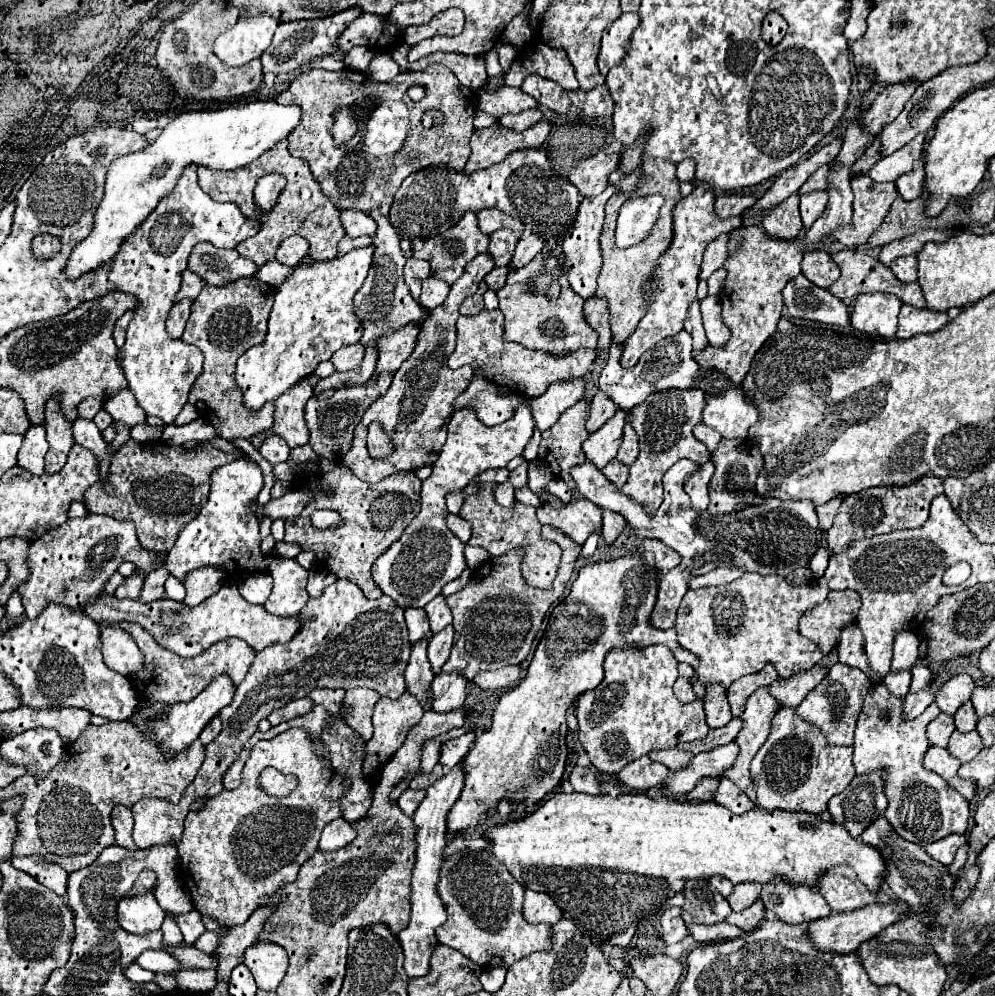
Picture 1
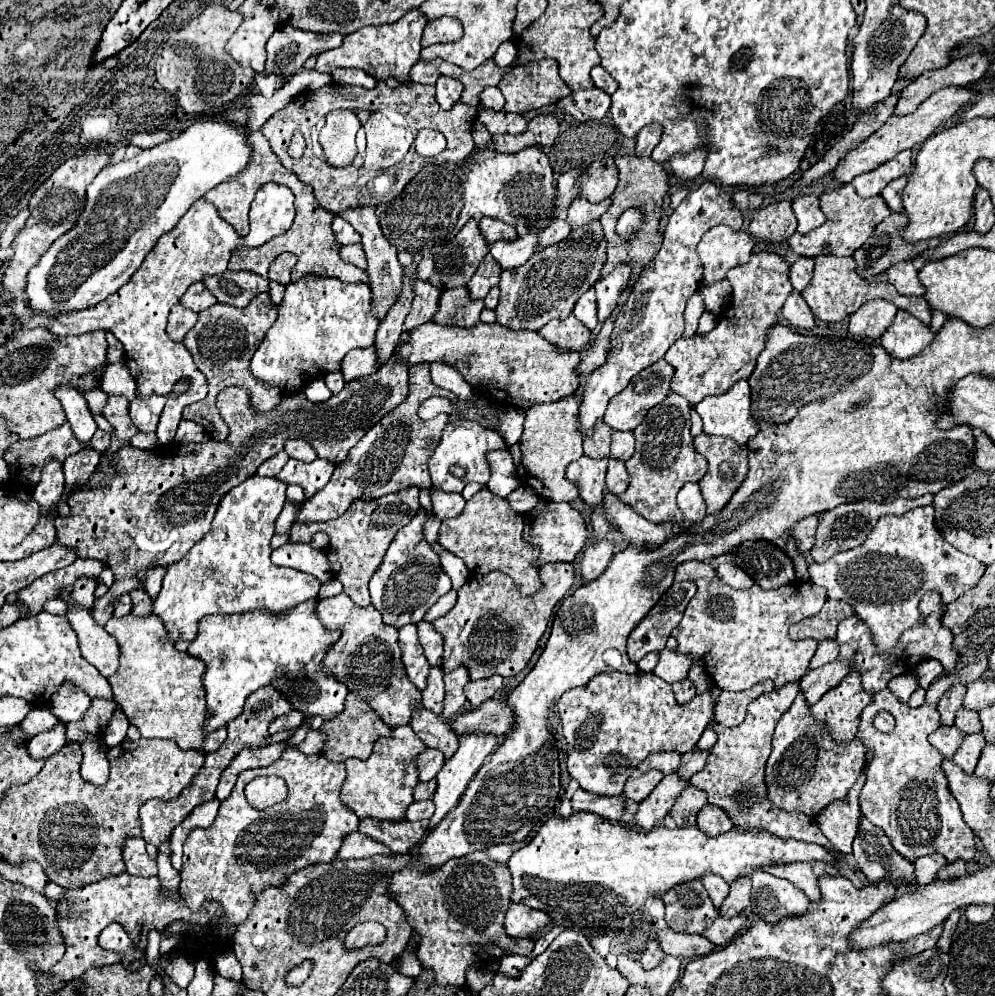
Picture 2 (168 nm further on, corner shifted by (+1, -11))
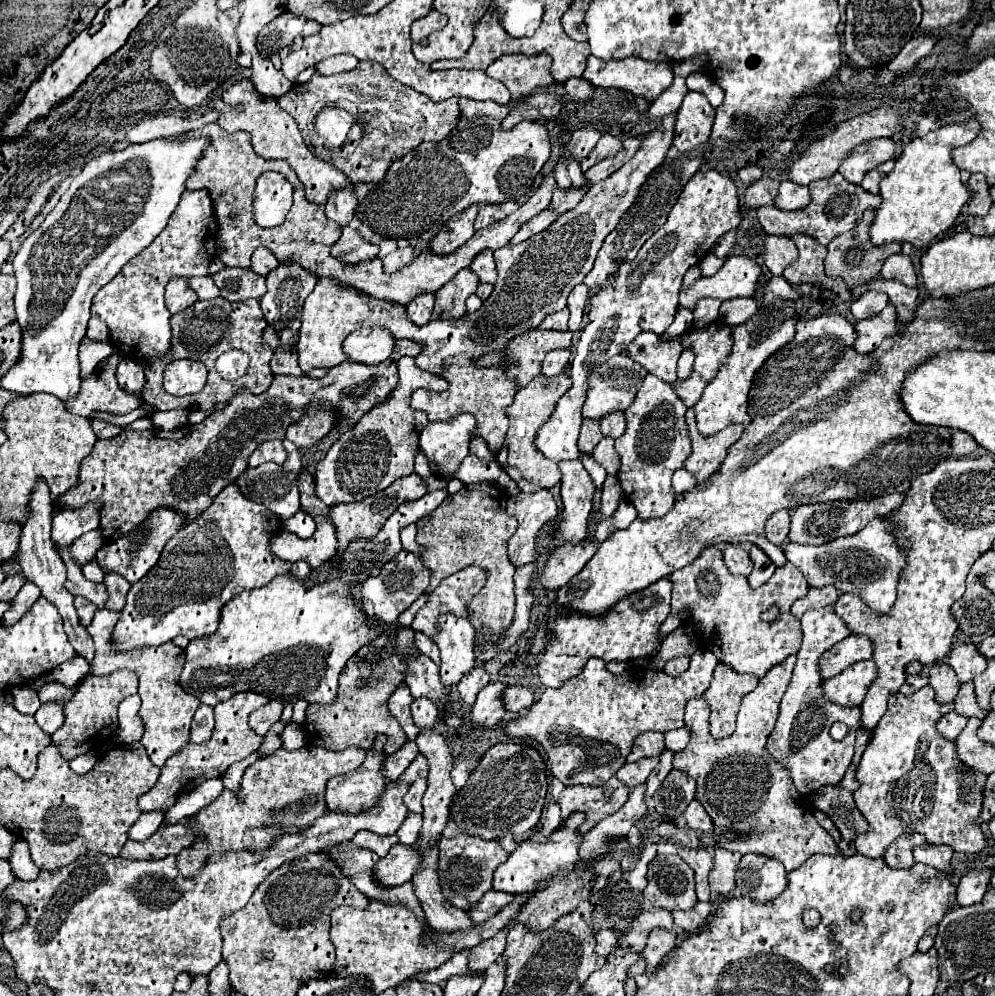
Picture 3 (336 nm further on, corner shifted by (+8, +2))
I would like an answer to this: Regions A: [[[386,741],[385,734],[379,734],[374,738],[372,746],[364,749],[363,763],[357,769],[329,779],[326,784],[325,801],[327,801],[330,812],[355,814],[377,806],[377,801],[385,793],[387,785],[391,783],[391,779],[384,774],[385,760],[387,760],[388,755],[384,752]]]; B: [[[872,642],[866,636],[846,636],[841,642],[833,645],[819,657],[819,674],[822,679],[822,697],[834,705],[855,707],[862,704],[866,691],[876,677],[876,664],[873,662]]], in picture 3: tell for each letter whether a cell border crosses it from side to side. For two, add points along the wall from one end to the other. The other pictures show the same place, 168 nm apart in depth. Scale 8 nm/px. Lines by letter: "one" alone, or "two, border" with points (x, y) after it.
A: one
B: two, border (871, 659), (855, 661), (839, 673), (822, 680)

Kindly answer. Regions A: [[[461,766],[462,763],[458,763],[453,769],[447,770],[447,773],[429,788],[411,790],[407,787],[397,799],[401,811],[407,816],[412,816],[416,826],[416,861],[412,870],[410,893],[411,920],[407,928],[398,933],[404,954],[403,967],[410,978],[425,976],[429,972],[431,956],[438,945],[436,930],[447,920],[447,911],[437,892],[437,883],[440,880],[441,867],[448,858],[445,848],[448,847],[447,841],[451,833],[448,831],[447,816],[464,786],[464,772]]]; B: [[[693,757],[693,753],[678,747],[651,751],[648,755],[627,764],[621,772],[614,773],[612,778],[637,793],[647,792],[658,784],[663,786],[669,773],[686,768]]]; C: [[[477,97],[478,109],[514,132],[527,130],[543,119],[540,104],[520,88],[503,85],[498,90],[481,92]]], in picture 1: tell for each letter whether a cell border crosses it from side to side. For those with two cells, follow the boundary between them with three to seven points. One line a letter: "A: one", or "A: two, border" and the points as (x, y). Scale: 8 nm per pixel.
A: two, border (426, 789), (424, 798), (416, 807), (412, 814), (413, 816)
B: two, border (647, 755), (655, 761), (662, 763), (670, 772)
C: two, border (538, 107), (516, 113), (506, 113), (497, 119)

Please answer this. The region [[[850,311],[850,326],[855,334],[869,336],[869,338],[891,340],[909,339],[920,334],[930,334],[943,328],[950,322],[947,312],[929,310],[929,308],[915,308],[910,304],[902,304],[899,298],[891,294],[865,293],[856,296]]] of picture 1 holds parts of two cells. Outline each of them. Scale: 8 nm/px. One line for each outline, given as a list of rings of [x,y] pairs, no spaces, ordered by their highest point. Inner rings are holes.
[[[891,294],[856,296],[850,311],[850,326],[859,336],[883,340],[896,338],[901,305],[901,300]]]
[[[902,304],[898,315],[897,339],[909,339],[920,334],[930,334],[950,322],[947,312],[915,308]]]

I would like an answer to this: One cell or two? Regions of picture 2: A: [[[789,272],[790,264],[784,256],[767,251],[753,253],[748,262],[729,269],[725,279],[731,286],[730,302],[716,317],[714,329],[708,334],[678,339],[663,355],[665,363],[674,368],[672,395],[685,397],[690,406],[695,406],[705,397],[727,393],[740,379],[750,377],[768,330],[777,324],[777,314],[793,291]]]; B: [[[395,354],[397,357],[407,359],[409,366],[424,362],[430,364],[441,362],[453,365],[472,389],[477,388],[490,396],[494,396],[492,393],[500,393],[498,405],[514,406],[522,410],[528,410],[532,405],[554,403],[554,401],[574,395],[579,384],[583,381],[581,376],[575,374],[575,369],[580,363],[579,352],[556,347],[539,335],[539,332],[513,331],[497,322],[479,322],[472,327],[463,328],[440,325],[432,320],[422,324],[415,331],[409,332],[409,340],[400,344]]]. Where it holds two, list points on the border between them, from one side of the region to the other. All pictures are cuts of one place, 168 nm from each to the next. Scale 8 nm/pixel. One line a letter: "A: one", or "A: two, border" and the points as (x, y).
A: one
B: one

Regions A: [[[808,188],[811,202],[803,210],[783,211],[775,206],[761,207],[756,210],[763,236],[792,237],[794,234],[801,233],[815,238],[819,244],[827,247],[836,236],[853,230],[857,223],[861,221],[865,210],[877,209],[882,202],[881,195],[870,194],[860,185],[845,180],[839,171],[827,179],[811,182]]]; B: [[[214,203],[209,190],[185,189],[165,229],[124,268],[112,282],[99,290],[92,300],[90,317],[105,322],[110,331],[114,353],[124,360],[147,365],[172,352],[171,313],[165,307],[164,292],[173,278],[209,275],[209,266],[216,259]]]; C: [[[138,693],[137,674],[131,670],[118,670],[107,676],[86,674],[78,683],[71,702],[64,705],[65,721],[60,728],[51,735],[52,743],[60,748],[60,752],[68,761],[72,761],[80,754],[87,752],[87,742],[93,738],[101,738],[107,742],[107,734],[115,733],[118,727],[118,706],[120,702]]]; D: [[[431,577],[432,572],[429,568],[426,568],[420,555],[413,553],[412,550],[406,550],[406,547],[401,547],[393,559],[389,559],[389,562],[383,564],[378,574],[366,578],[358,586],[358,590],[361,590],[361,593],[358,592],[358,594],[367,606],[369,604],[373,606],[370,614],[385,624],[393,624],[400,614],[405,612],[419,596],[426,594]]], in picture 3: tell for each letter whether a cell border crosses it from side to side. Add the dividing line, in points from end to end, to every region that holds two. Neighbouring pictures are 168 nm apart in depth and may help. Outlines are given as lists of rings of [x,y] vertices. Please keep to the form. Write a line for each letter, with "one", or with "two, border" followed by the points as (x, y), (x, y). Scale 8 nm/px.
A: one
B: one
C: one
D: one

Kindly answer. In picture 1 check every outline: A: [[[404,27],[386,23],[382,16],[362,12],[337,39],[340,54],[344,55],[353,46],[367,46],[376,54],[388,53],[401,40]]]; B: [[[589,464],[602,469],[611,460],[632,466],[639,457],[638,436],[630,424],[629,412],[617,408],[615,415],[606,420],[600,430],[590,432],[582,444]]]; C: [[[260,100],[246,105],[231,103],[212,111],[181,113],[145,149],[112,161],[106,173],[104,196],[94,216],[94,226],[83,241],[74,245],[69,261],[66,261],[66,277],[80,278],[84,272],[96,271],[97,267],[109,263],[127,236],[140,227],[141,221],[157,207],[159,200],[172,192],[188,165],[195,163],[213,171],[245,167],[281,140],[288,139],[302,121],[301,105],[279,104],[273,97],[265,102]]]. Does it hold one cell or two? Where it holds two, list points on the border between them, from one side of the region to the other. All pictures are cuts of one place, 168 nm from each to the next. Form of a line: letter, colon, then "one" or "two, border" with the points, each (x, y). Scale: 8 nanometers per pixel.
A: one
B: two, border (628, 419), (624, 423), (621, 443), (618, 447), (616, 458)
C: one

